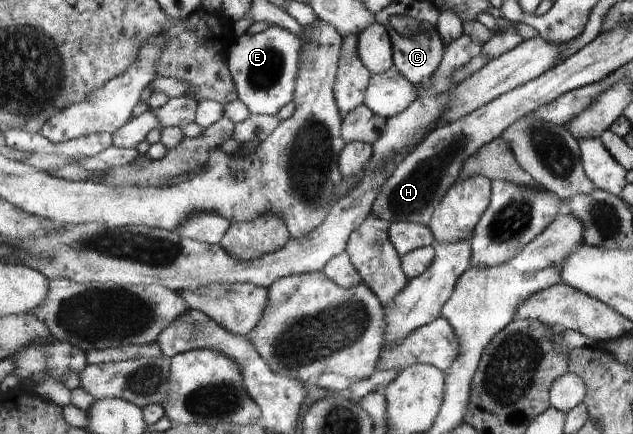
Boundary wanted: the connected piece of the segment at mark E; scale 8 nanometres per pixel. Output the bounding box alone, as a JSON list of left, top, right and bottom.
[227,25,303,115]

